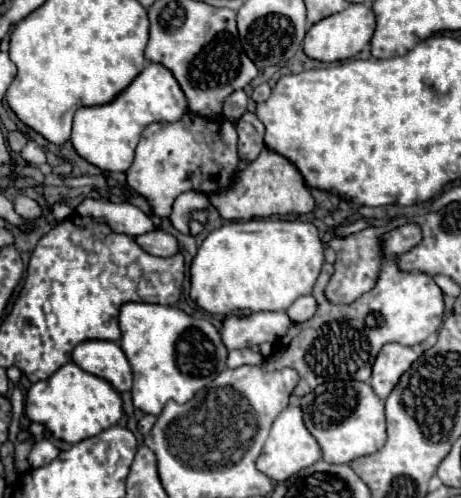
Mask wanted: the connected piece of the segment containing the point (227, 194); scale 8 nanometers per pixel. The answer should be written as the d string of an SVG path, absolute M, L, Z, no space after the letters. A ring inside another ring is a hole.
M267 148L237 174L229 190L209 194L209 200L219 210L219 214L227 220L251 220L257 216L275 216L275 214L289 214L289 212L307 214L315 208L315 202L299 170L287 158Z

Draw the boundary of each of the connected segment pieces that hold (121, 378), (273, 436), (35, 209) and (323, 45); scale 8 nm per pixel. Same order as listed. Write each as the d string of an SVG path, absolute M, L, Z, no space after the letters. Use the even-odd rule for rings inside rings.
M87 340L79 344L73 350L73 362L103 380L107 380L117 392L129 392L133 374L131 366L115 342L105 342L105 340Z
M289 406L285 408L273 422L269 438L263 446L261 456L257 458L257 468L259 472L263 472L265 476L269 476L275 482L283 482L289 476L293 476L295 472L301 472L303 468L309 468L311 464L315 464L317 460L321 460L321 450L317 440L307 432L305 424L303 424L303 414L297 406Z
M27 196L17 198L15 210L17 210L19 216L23 216L23 218L27 218L27 220L37 220L37 218L41 218L41 214L43 214L43 208L41 208L35 200L31 200L31 198L27 198Z
M349 4L343 12L331 14L319 22L315 22L303 40L303 52L319 62L339 62L357 56L371 40L375 30L375 16L369 4Z

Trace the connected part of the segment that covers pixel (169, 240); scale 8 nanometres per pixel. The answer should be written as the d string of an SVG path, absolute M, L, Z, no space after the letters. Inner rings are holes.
M155 230L155 232L147 232L143 236L137 236L135 242L145 252L149 252L153 256L173 256L173 254L177 254L177 240L163 230Z

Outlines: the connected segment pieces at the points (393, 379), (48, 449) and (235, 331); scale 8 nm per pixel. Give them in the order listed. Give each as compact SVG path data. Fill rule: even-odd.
M385 344L373 364L373 376L369 380L375 394L381 400L385 400L389 396L389 392L395 388L395 384L399 382L401 374L405 370L409 370L409 366L417 358L419 358L419 354L409 346Z
M39 440L39 442L35 442L35 446L29 454L29 464L31 464L31 468L39 468L39 466L49 464L57 456L59 456L59 450L49 440Z
M255 312L249 316L225 316L219 336L231 348L249 348L263 342L277 342L289 328L285 312Z

